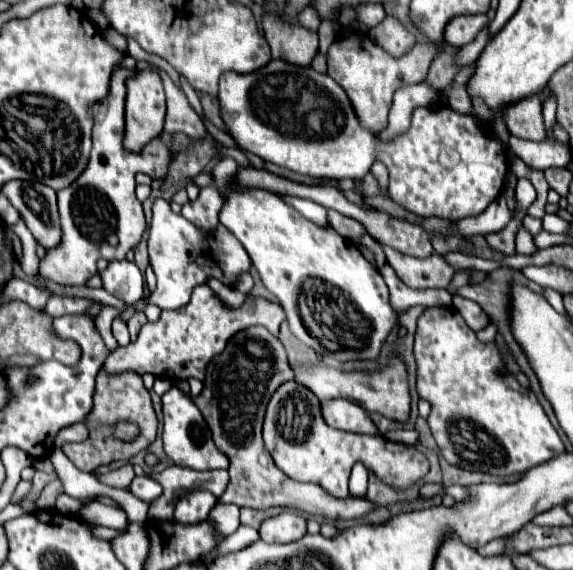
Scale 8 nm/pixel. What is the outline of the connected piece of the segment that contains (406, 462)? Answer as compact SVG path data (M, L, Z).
M291 379L283 383L271 397L263 423L265 449L273 455L277 467L295 481L309 481L321 485L335 497L347 497L347 481L351 467L363 463L369 473L377 475L385 485L405 491L417 485L429 471L429 461L415 445L393 443L385 437L365 437L359 433L347 433L327 427L321 415L321 401Z

